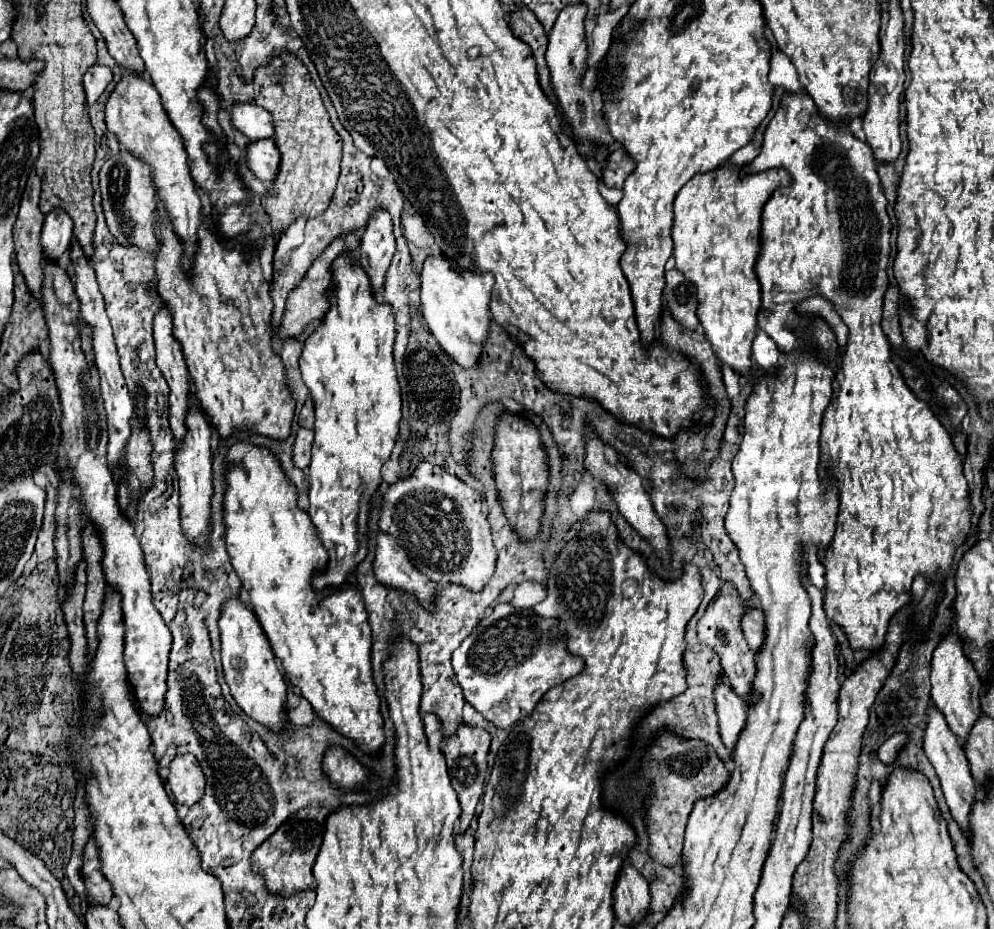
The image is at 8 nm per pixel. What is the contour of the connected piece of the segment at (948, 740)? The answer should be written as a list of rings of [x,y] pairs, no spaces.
[[[934,705],[928,707],[928,727],[926,727],[926,735],[924,735],[924,753],[936,769],[936,775],[942,783],[942,791],[944,791],[944,797],[946,797],[946,803],[950,807],[952,817],[960,825],[960,831],[964,833],[964,837],[970,841],[972,831],[970,831],[968,815],[970,815],[972,803],[978,799],[978,787],[976,787],[976,781],[970,775],[970,767],[968,767],[968,761],[966,761],[964,749],[956,741],[956,735],[950,731],[944,715],[938,713],[938,709]]]

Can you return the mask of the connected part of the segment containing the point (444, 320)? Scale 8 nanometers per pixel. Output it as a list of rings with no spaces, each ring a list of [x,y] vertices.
[[[430,257],[422,275],[422,315],[438,345],[464,369],[476,369],[482,347],[490,333],[490,289],[494,277],[490,273],[458,273],[444,257]]]

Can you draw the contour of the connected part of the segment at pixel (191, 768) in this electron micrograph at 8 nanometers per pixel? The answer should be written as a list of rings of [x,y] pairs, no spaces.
[[[178,755],[170,763],[170,775],[166,783],[170,787],[174,801],[190,807],[204,795],[206,779],[194,755]]]

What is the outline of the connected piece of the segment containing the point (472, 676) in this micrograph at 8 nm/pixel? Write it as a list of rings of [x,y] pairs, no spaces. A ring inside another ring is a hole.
[[[498,603],[454,651],[452,667],[464,699],[486,721],[500,729],[512,727],[532,713],[550,687],[580,673],[580,659],[566,651],[562,639],[552,641],[548,637],[548,629],[556,625],[556,619],[544,619],[532,611]]]

